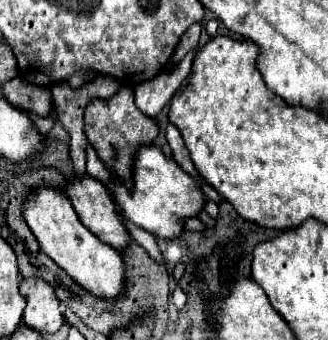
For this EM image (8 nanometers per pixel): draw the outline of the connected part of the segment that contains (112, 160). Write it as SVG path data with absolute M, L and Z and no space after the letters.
M121 88L115 96L109 100L91 100L85 108L85 134L89 144L95 148L101 162L105 162L107 168L119 176L119 180L131 180L133 172L133 160L137 156L139 146L151 146L159 128L155 120L147 118L137 106L133 98L133 90Z

